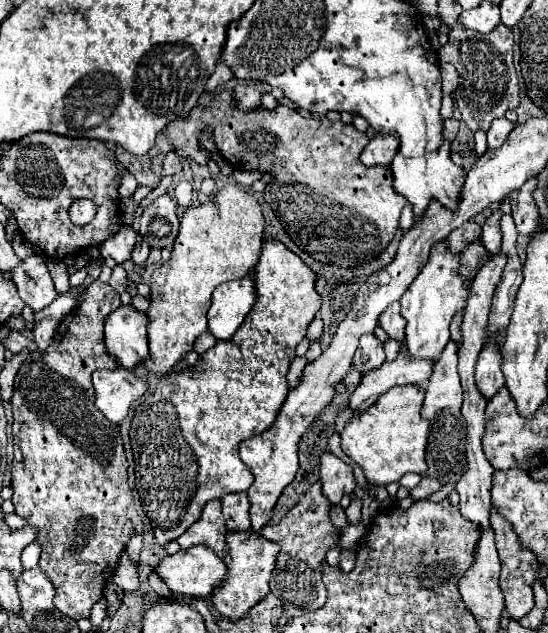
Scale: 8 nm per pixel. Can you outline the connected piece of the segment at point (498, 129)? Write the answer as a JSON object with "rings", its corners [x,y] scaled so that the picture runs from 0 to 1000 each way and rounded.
{"rings":[[[907,186],[907,190],[900,190],[900,196],[896,196],[892,209],[889,209],[889,227],[892,227],[892,234],[896,234],[896,237],[914,234],[936,202],[940,202],[940,196],[929,193],[925,186]]]}

